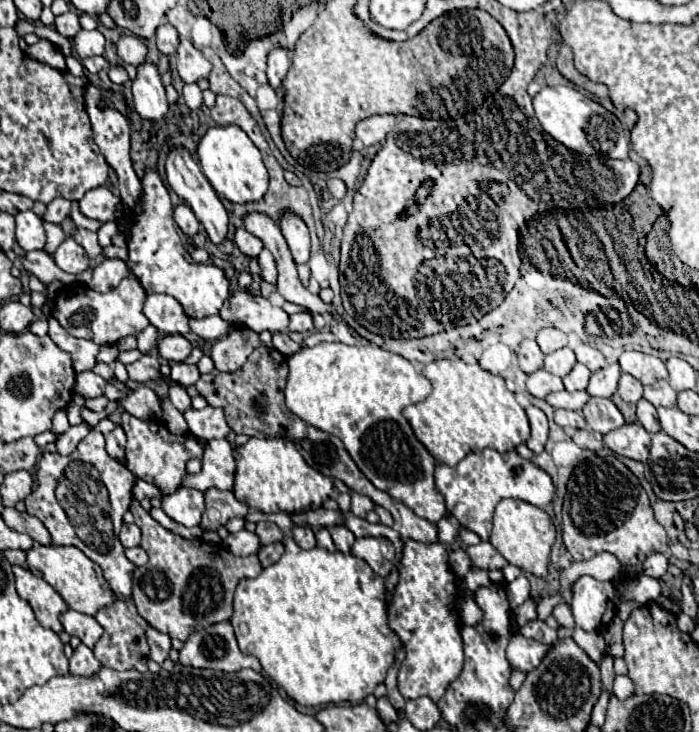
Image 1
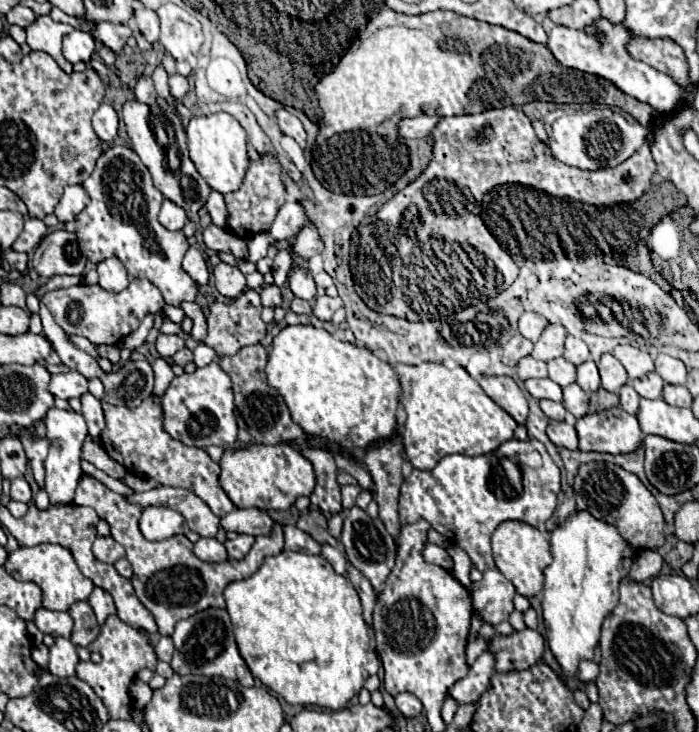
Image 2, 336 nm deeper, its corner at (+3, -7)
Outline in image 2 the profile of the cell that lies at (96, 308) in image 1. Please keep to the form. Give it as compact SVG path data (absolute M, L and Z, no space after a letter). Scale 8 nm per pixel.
M132 279L130 285L120 293L106 291L100 285L76 285L68 289L56 289L48 291L42 301L50 309L54 321L68 335L86 337L94 345L118 345L126 335L138 329L148 313L156 313L166 305L160 291L148 279Z

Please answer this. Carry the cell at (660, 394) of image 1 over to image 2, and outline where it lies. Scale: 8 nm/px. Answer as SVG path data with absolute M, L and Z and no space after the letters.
M648 373L646 377L642 379L636 379L632 383L632 387L636 389L636 393L640 397L646 397L646 399L658 399L662 397L662 387L664 387L664 381L658 373Z

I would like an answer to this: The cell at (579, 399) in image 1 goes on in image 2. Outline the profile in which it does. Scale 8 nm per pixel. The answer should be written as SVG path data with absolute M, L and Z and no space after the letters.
M528 379L528 381L524 381L524 387L538 401L540 399L550 399L550 401L562 403L562 389L552 379Z

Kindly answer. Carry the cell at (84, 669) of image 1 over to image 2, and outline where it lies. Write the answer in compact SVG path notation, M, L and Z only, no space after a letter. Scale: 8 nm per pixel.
M56 639L54 647L50 647L50 661L48 671L58 677L72 677L76 675L76 663L78 663L76 647L70 643L70 639Z

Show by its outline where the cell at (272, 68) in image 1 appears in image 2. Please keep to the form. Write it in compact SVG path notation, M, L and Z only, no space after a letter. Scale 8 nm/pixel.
M282 107L282 109L276 111L276 119L278 119L280 131L284 131L284 133L296 137L298 143L304 145L304 135L306 135L306 133L304 133L304 127L302 127L302 123L300 123L300 119L298 119L296 115L292 115L290 111L286 111L286 109Z

